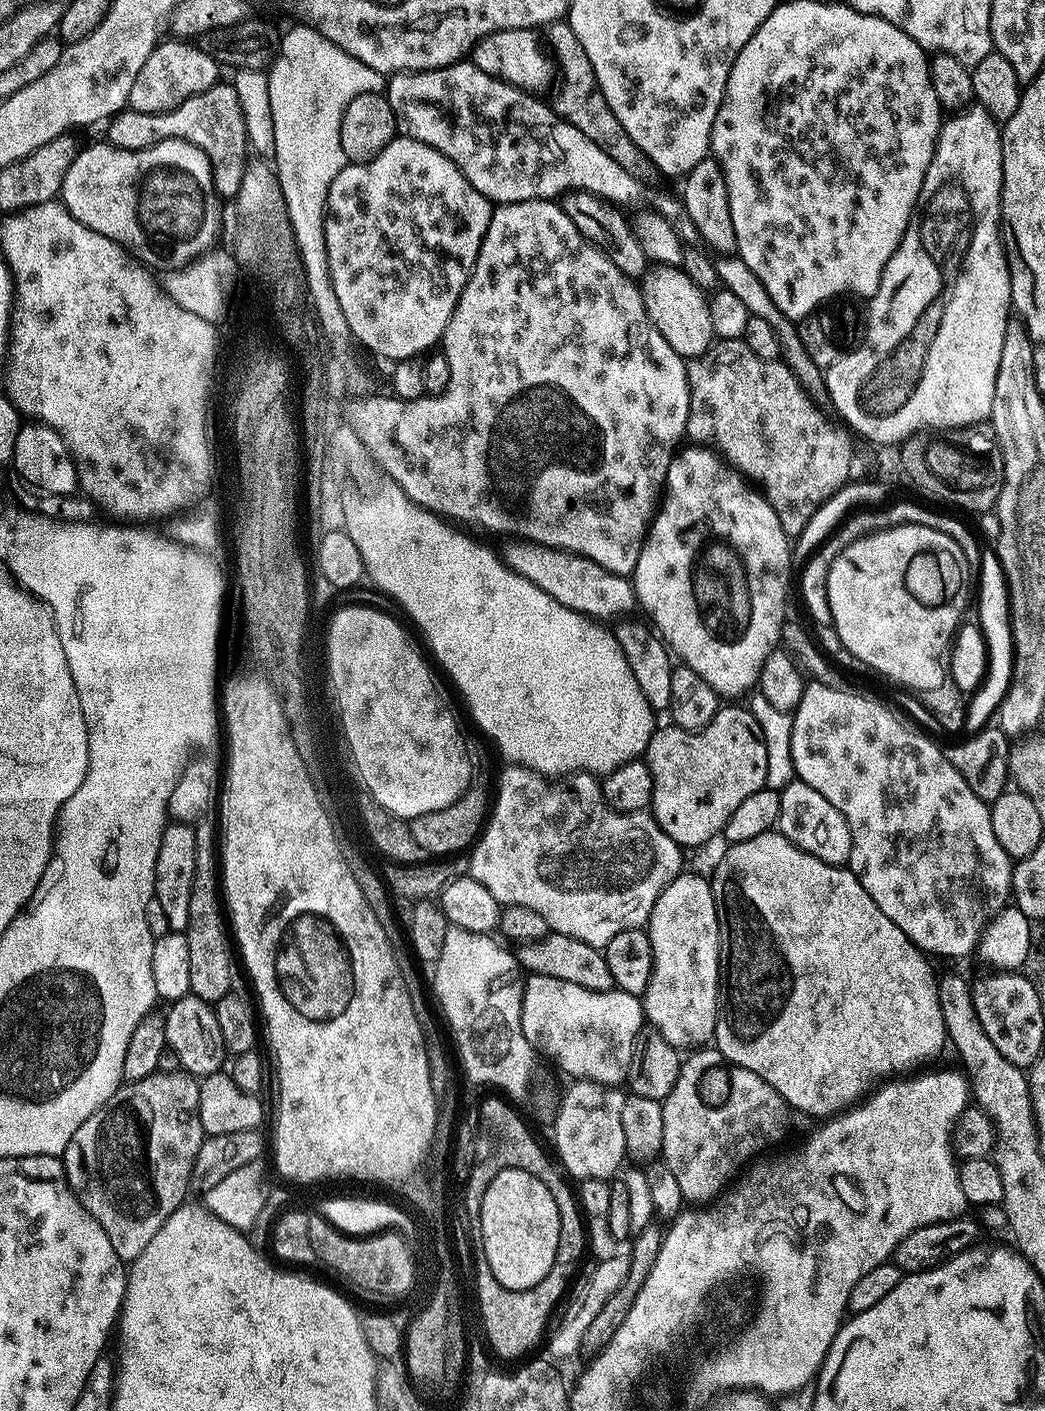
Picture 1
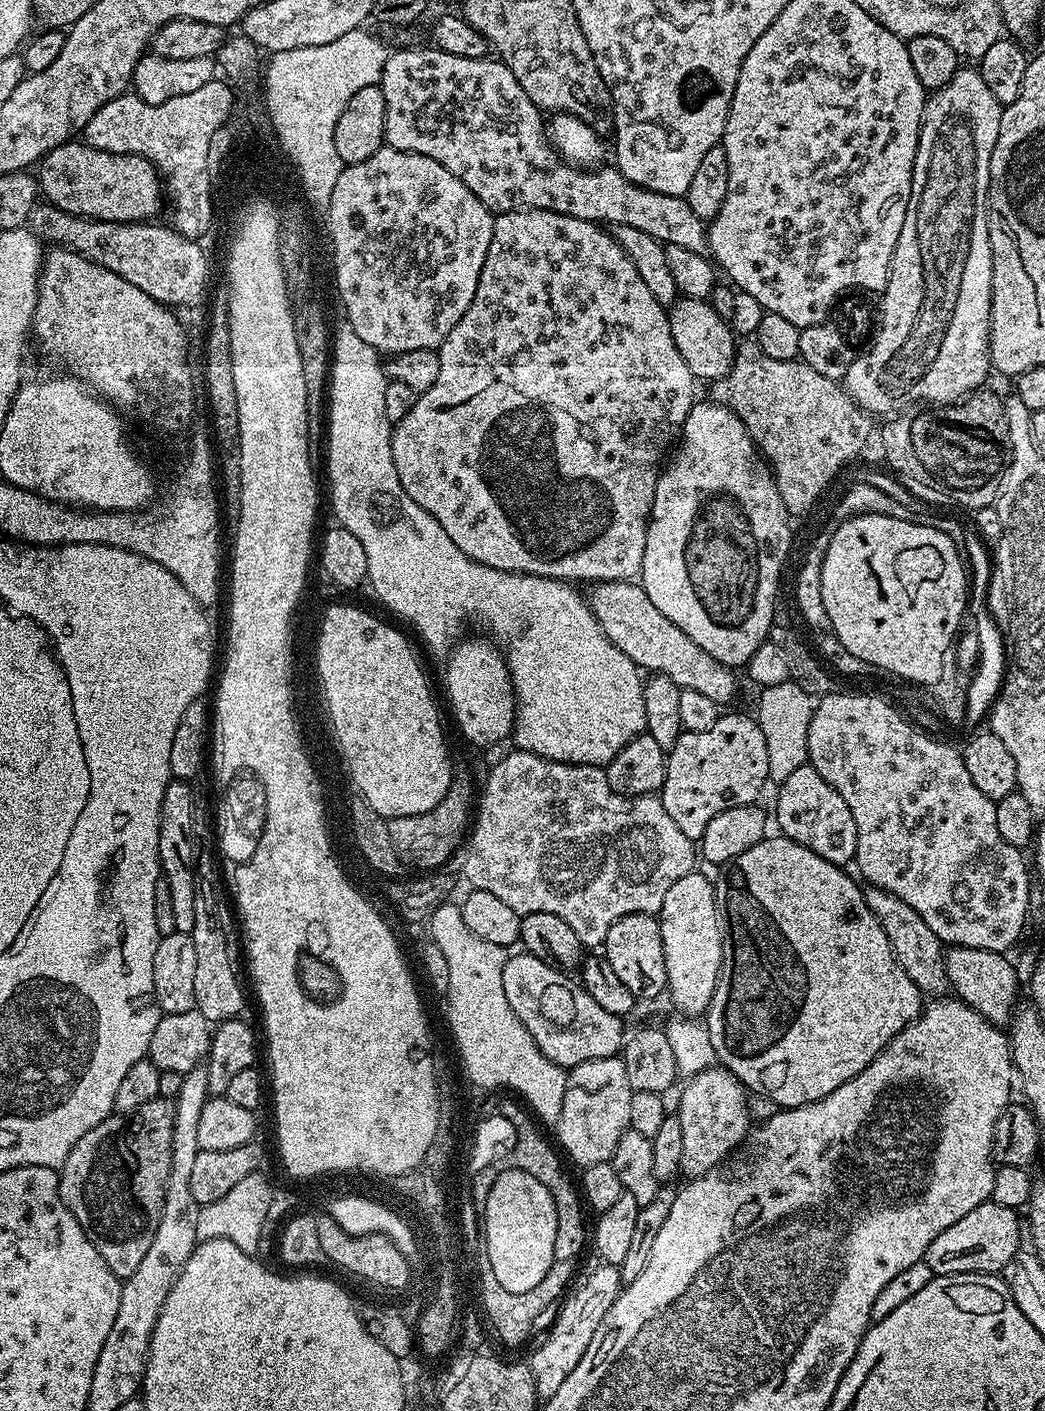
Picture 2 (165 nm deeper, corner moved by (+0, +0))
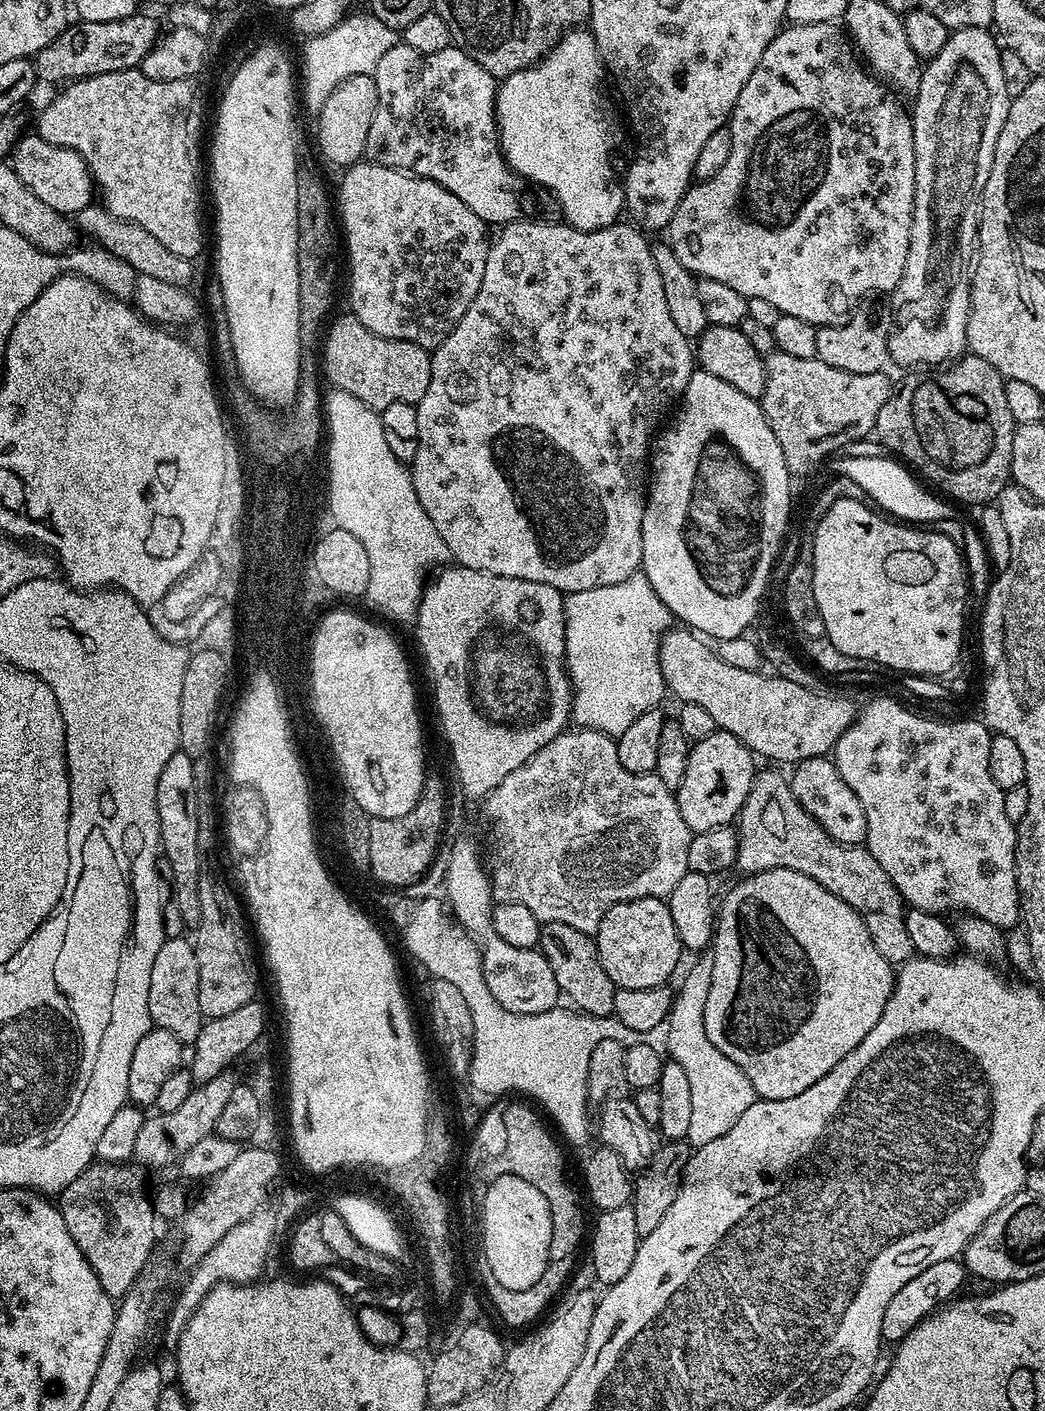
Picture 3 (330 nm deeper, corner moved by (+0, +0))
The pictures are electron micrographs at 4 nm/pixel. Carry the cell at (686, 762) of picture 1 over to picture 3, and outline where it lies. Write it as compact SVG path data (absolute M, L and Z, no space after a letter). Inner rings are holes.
M717 730L706 738L695 741L689 747L686 774L682 778L682 786L675 789L675 793L678 810L682 810L682 818L691 832L695 834L714 831L716 828L731 825L739 817L742 806L746 802L746 794L750 794L752 785L756 783L758 765L755 762L757 763L754 759L754 753L738 738L734 738L734 734L729 732Z

